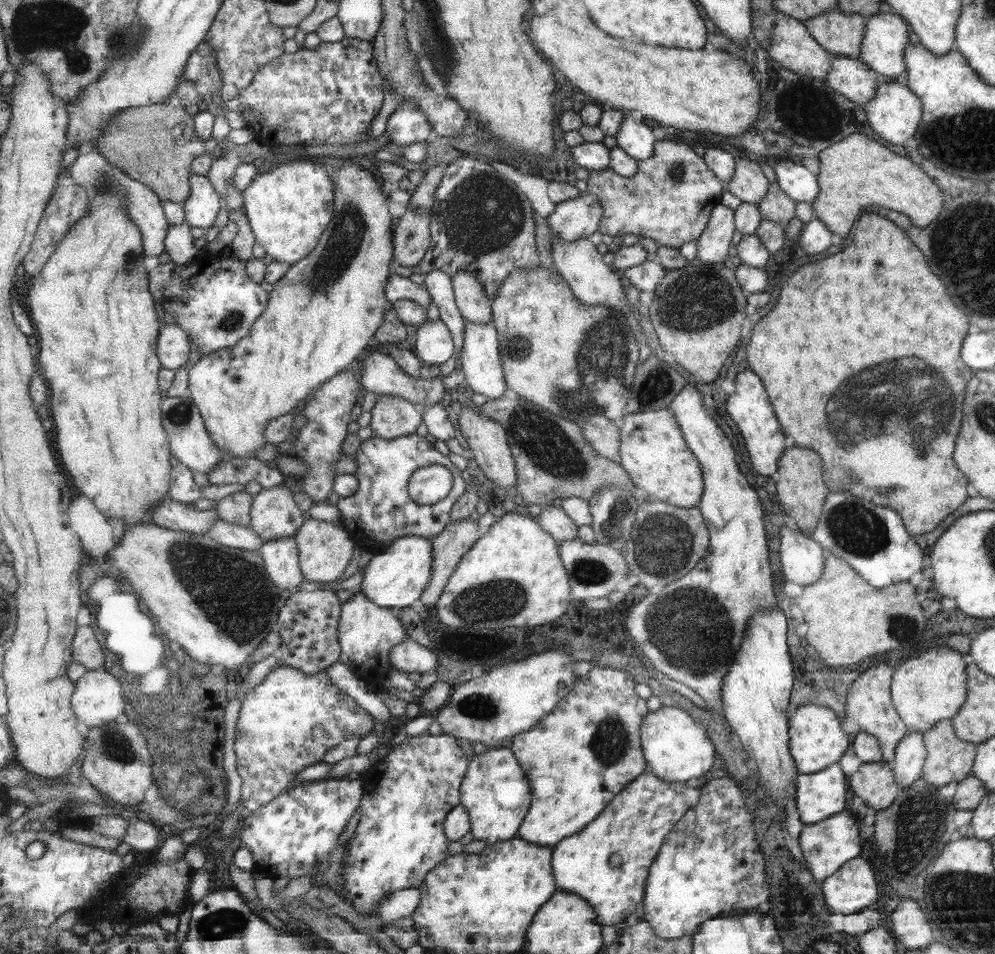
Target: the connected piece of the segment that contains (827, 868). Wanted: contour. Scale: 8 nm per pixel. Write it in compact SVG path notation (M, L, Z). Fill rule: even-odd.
M849 811L839 812L838 815L833 815L830 819L823 820L822 823L804 825L799 835L798 845L808 870L817 883L833 875L842 864L850 862L851 858L855 859L855 856L859 856L861 852L859 828Z

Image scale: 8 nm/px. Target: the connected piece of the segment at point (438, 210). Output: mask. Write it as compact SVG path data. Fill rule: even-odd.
M456 158L444 167L442 179L434 192L431 207L430 248L422 262L417 264L421 273L441 271L448 277L457 271L474 273L482 283L487 300L493 302L502 280L515 269L538 266L538 247L532 221L533 210L524 192L508 178L495 172L491 166L477 158Z

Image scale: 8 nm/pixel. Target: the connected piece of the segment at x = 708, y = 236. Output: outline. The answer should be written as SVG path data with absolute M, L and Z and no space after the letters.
M721 202L710 212L706 226L696 241L696 262L705 264L721 263L727 256L727 250L731 246L731 234L733 234L733 210L723 206Z

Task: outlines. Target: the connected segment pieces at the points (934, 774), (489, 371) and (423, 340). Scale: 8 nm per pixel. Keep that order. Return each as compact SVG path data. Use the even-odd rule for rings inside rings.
M943 719L935 723L933 727L922 733L922 739L926 755L921 777L927 784L941 787L950 782L958 783L971 774L977 753L976 745L969 741L963 741L959 736L956 736L950 719Z
M491 321L487 324L471 324L464 322L463 342L460 349L461 372L470 393L482 394L489 399L503 395L506 388L506 378L503 377L501 366L501 351L498 348L497 329Z
M427 320L418 327L414 345L416 357L438 367L447 362L454 351L447 328L439 320Z

